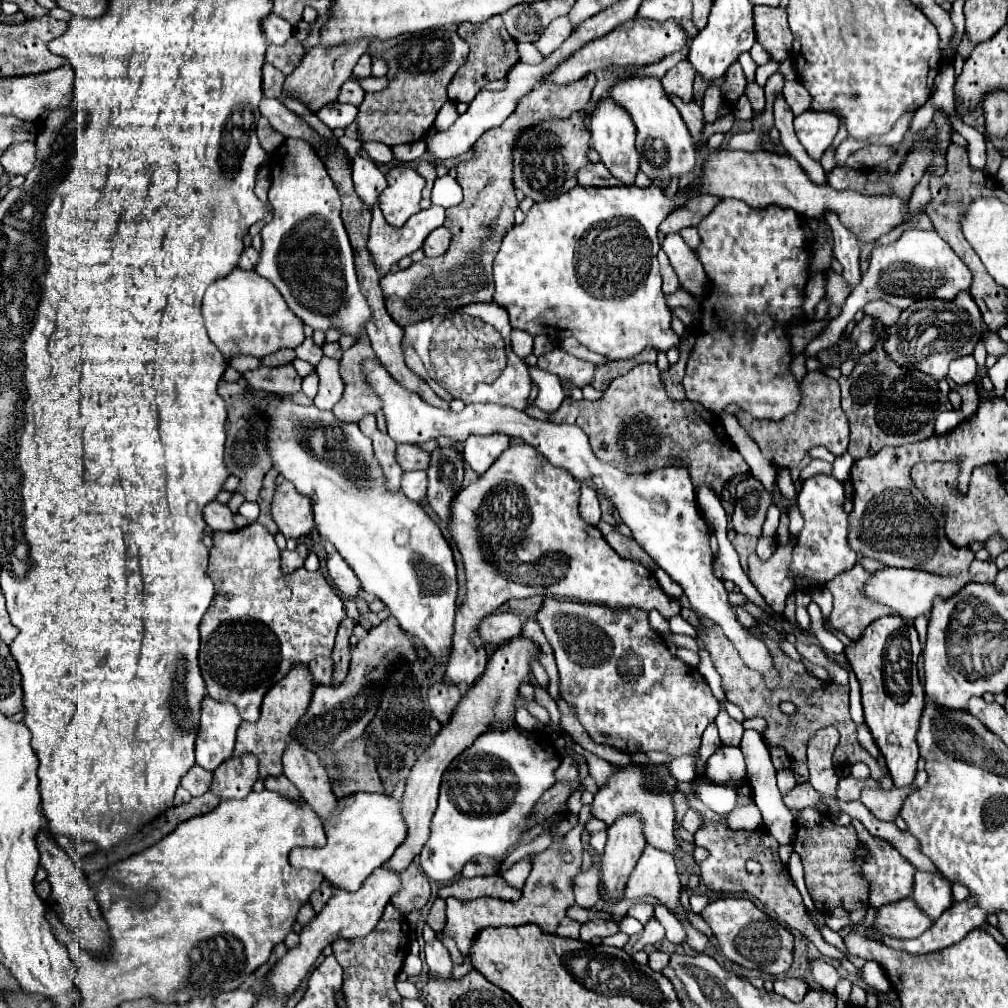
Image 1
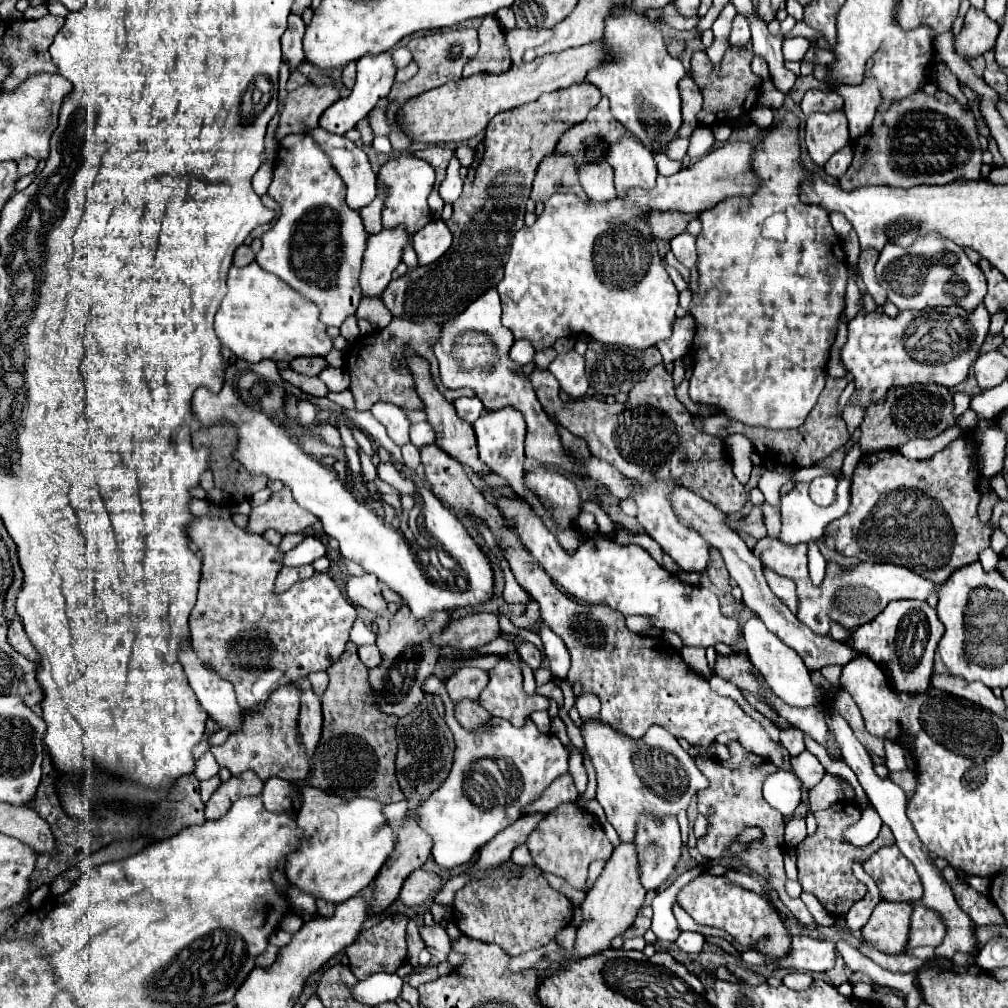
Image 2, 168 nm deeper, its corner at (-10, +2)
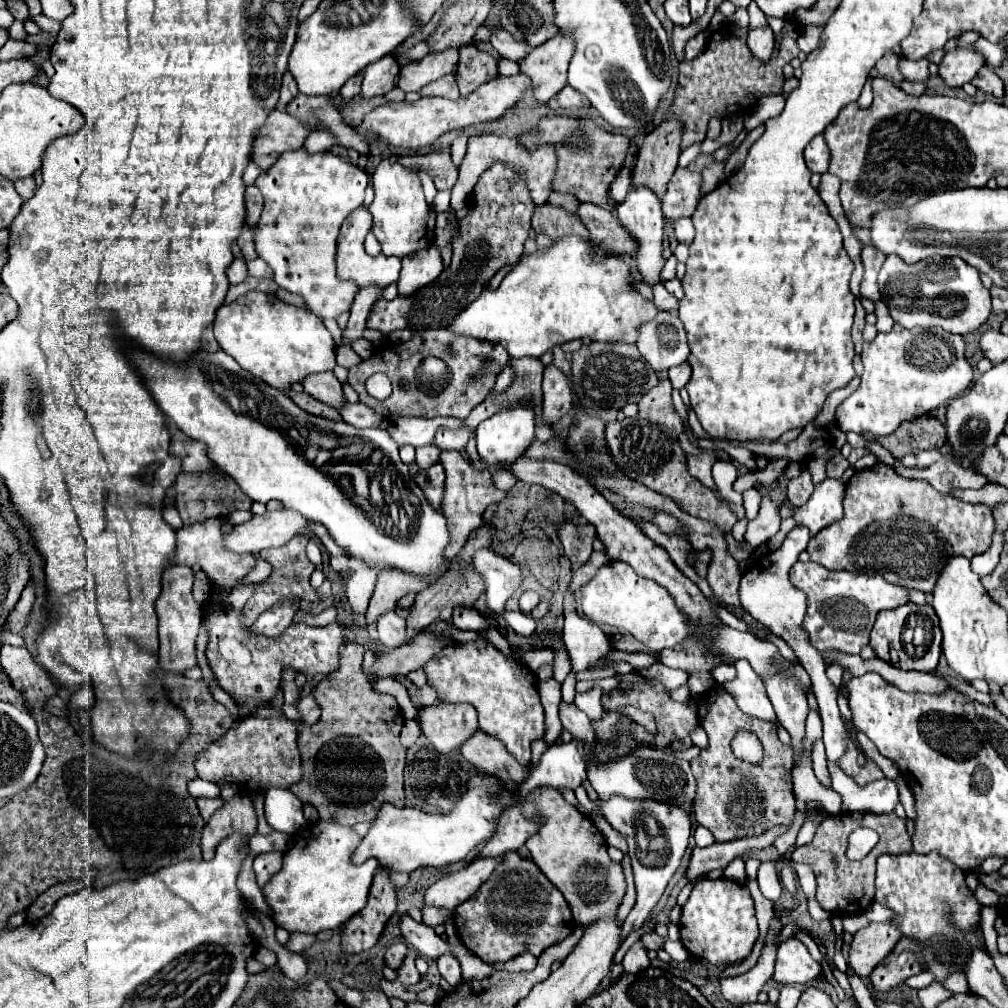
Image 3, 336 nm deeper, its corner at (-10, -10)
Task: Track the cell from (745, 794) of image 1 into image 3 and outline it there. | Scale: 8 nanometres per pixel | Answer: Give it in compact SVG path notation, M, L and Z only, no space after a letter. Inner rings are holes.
M712 687L698 697L698 721L708 733L708 747L692 761L692 771L698 783L698 793L694 797L696 821L708 827L718 843L746 837L748 825L744 823L756 823L756 835L776 825L790 825L794 817L792 747L780 743L776 723L742 713L734 697L718 687ZM738 729L746 729L760 739L764 747L762 763L746 763L734 757L730 743Z

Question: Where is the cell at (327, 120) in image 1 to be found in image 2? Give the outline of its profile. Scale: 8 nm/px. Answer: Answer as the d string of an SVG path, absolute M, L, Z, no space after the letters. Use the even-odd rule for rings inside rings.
M386 51L382 55L364 55L362 59L358 59L358 77L356 77L354 89L350 91L348 97L338 99L332 107L328 107L322 113L320 127L324 127L330 133L338 133L338 135L344 135L346 131L354 129L356 123L362 121L376 107L376 103L390 93L392 83L394 83L394 73L396 73L396 67L392 63L390 51Z

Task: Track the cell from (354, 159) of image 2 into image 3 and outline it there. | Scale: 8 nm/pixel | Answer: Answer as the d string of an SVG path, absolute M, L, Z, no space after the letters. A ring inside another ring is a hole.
M366 187L366 199L362 203L362 207L358 207L356 211L352 211L346 221L342 223L340 235L338 235L338 251L336 251L336 267L338 267L338 277L340 279L350 279L358 289L362 287L370 287L370 283L378 283L378 287L386 289L388 285L398 281L398 273L400 273L400 259L398 257L372 257L364 251L364 237L366 237L366 229L370 229L372 223L372 215L366 209L374 199L374 191L372 187Z

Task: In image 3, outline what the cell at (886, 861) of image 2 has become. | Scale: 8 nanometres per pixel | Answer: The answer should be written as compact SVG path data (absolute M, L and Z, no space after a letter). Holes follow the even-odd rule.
M914 851L902 855L880 855L874 901L904 919L904 923L894 925L902 937L920 945L922 969L930 971L936 981L944 981L958 971L964 973L972 951L984 947L984 941L976 933L980 927L982 905L968 889L962 869L942 859L936 851L928 855L918 855Z

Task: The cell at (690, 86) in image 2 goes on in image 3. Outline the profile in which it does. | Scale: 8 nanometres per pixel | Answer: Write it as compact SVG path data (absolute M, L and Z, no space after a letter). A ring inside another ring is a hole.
M668 119L648 133L638 147L636 165L632 169L632 185L650 187L650 191L662 199L678 165L680 139L682 125L676 119Z

